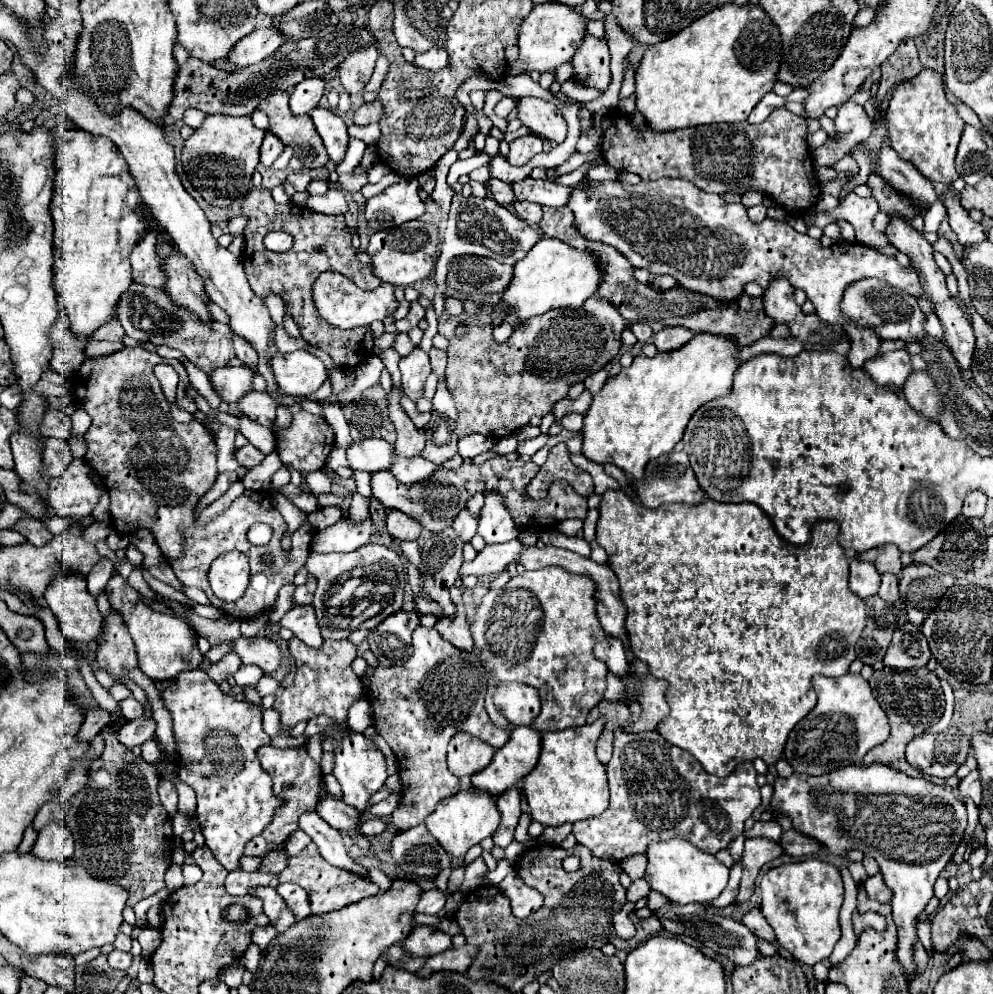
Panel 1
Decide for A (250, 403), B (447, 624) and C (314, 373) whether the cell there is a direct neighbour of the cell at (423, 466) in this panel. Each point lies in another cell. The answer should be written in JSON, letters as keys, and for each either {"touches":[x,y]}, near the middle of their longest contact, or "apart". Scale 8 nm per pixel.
{"A":"apart","B":"apart","C":"apart"}

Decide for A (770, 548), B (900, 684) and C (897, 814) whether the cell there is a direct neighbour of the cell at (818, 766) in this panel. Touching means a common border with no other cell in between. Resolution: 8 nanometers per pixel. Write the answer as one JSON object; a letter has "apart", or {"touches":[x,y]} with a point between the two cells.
{"A":{"touches":[813,706]},"B":{"touches":[887,717]},"C":{"touches":[826,773]}}

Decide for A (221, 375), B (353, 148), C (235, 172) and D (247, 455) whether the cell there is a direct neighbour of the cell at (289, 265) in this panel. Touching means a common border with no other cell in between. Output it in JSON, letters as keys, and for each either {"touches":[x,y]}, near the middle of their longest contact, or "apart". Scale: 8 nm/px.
{"A":"apart","B":"apart","C":{"touches":[247,192]},"D":"apart"}

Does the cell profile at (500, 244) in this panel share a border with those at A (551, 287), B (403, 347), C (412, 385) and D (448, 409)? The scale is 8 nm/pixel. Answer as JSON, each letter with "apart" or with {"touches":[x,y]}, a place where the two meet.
{"A":{"touches":[527,252]},"B":"apart","C":"apart","D":"apart"}

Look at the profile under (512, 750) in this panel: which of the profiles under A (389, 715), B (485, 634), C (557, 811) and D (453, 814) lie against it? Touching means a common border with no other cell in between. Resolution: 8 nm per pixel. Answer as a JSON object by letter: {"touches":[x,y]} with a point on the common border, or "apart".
{"A":{"touches":[506,741]},"B":{"touches":[536,729]},"C":{"touches":[537,760]},"D":{"touches":[484,790]}}

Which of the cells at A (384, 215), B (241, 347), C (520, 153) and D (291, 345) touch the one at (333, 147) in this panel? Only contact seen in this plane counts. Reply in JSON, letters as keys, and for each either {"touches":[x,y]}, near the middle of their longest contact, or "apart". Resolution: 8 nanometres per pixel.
{"A":"apart","B":"apart","C":"apart","D":"apart"}

